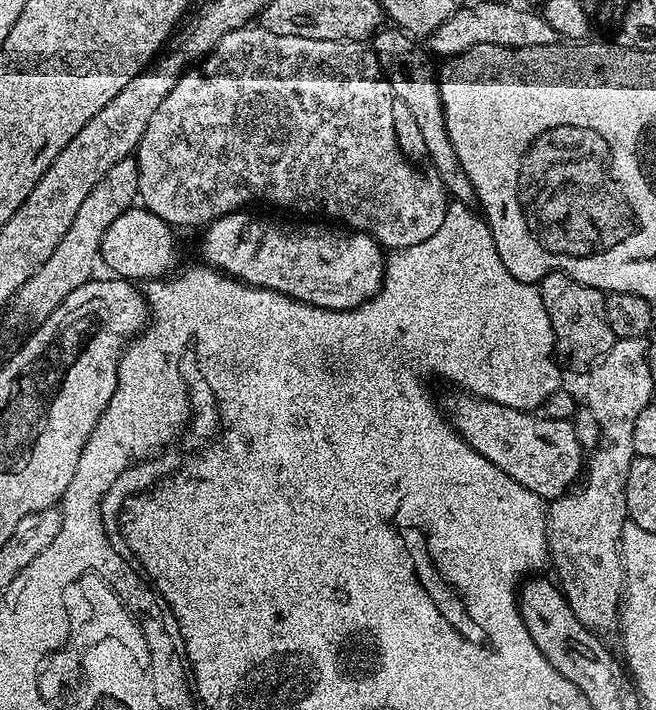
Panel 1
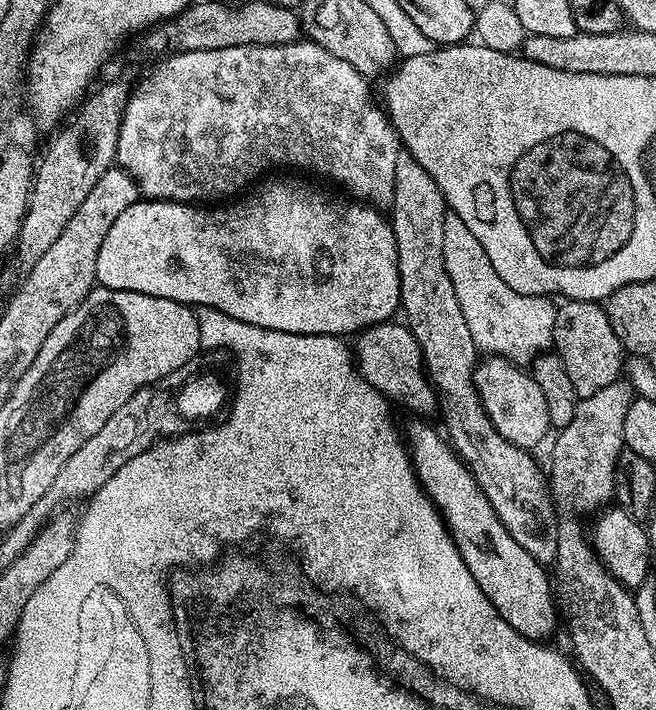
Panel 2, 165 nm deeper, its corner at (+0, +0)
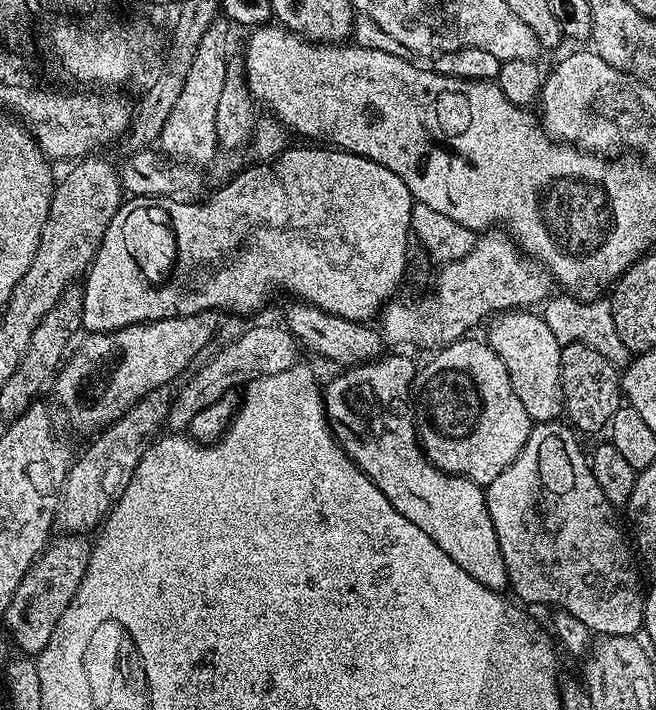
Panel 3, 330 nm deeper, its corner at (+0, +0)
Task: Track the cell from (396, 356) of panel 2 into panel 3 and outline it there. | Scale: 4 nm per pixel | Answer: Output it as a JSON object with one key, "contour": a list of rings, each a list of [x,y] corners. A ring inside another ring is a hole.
{"contour":[[[290,300],[287,302],[284,308],[283,325],[303,347],[305,345],[310,351],[317,352],[318,355],[325,356],[326,359],[333,360],[336,364],[344,364],[340,366],[367,364],[381,359],[382,336],[375,327],[358,320],[331,316],[326,310],[304,301]]]}

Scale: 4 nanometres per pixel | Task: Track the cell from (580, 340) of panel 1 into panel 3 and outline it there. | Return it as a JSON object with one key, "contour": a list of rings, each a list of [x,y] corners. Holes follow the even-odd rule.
{"contour":[[[579,343],[563,345],[561,386],[567,423],[581,433],[607,429],[610,418],[614,418],[614,414],[622,407],[620,378],[617,366],[590,346]]]}

